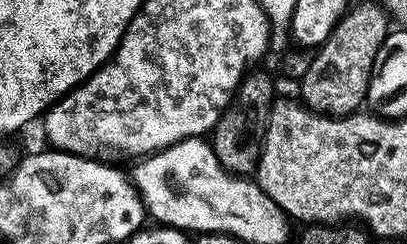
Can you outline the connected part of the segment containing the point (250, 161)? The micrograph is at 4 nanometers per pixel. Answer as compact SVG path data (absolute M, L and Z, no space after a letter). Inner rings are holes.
M260 68L253 69L240 81L240 87L236 89L231 104L225 108L218 124L210 131L210 141L218 160L233 174L248 176L255 171L256 161L260 158L260 143L264 130L268 127L268 114L272 111L273 101L271 76L263 74Z

